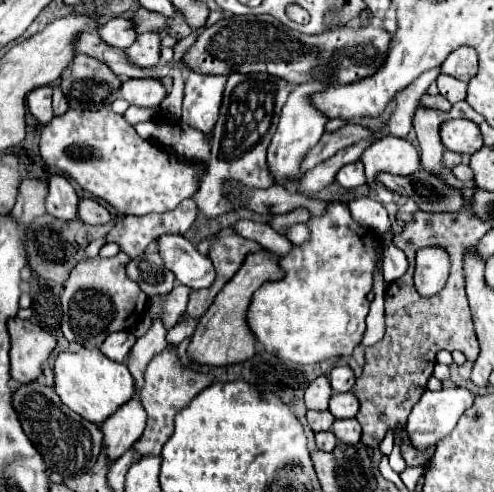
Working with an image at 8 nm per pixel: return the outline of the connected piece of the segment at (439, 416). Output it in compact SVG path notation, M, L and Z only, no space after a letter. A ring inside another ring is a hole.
M442 388L438 392L426 390L422 394L422 398L418 400L418 404L414 404L414 408L408 416L408 422L406 422L406 434L412 442L412 446L418 452L426 452L428 448L436 446L442 438L446 438L456 428L458 418L462 416L462 412L466 408L472 406L472 402L474 402L474 394L466 388Z

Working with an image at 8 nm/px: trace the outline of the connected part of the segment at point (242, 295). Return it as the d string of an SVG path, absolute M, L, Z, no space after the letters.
M264 250L264 254L250 254L238 274L234 274L234 278L226 282L226 286L214 298L212 306L198 320L196 332L190 338L188 358L202 366L230 366L250 360L254 356L256 340L246 324L246 308L250 304L252 294L262 286L262 282L278 278L282 278L282 272L278 268L278 258L272 252Z

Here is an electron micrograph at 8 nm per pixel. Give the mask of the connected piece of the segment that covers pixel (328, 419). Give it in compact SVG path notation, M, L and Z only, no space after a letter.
M308 410L308 424L314 432L322 432L322 430L330 430L334 422L334 416L326 410L326 412L318 412L318 410Z

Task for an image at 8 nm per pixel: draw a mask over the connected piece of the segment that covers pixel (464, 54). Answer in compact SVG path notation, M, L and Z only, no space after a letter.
M460 46L458 50L454 50L444 60L444 64L440 66L440 70L442 70L442 74L448 74L448 76L454 76L458 80L468 82L476 74L476 70L478 70L478 60L476 60L474 48Z

